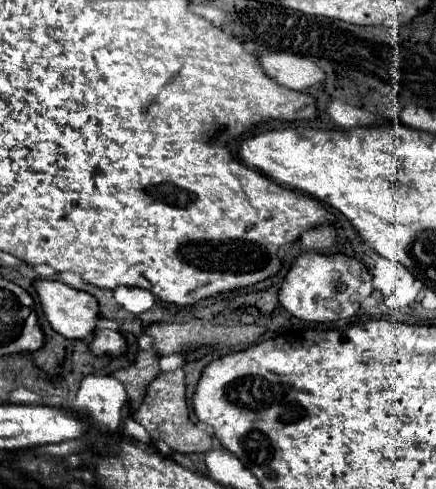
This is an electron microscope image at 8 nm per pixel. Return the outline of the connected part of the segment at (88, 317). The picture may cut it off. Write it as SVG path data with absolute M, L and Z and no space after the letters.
M35 281L35 289L37 289L37 295L39 295L39 301L41 301L41 307L43 307L43 313L45 317L49 319L51 327L61 333L63 337L67 339L87 339L95 333L97 329L97 321L101 317L99 313L99 303L93 295L85 293L85 291L79 291L79 289L73 289L65 283L59 283L59 281Z

